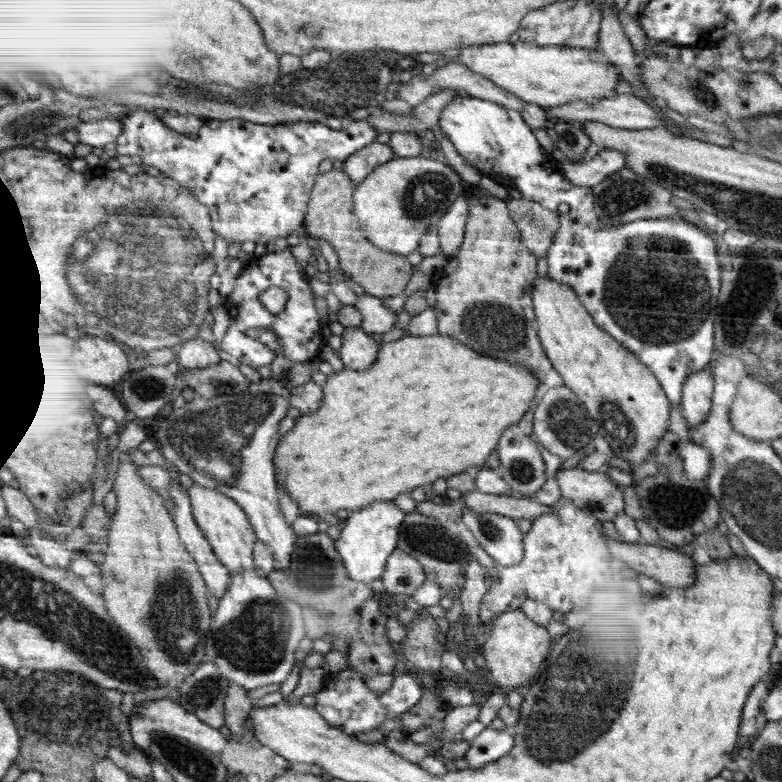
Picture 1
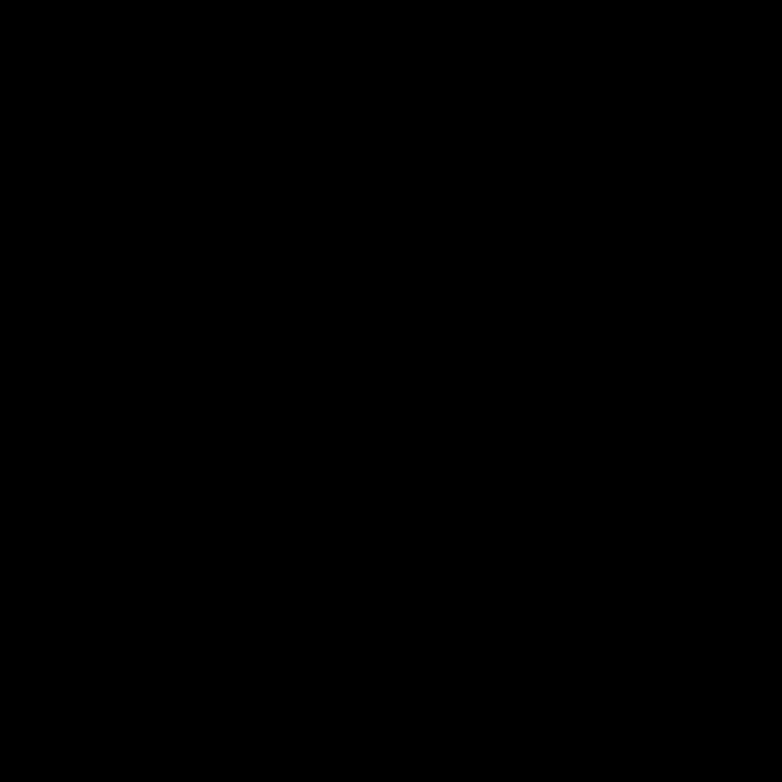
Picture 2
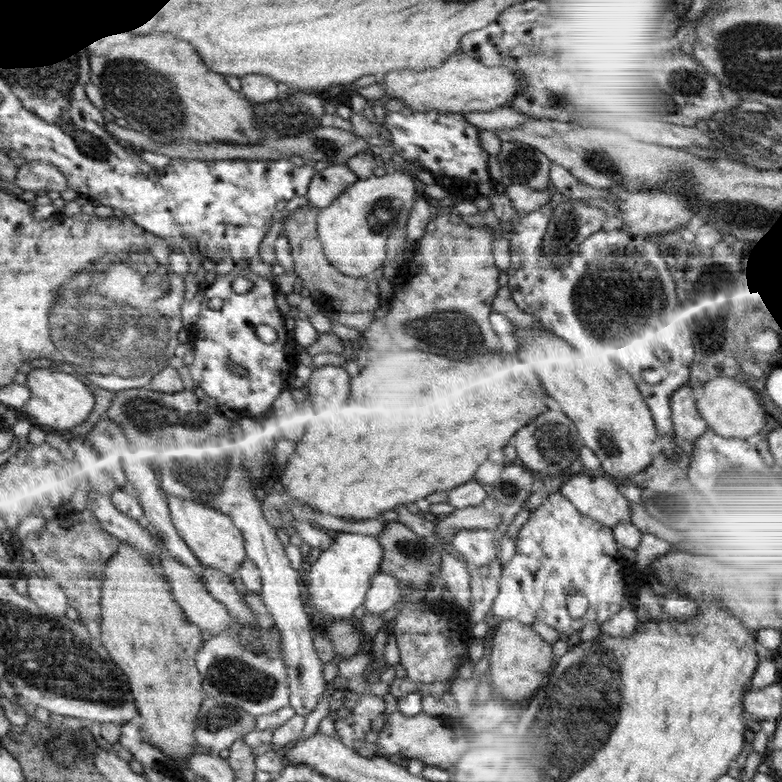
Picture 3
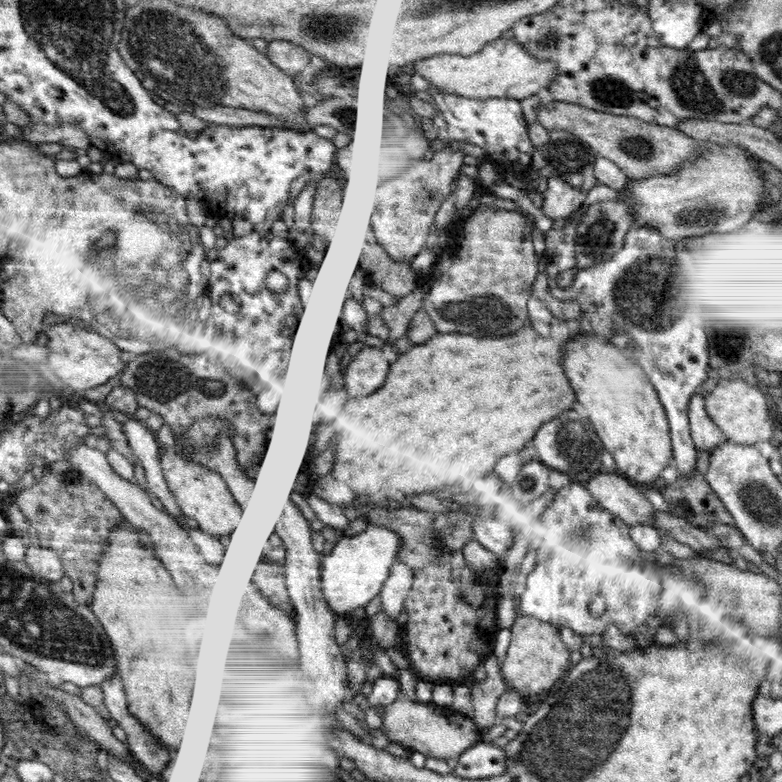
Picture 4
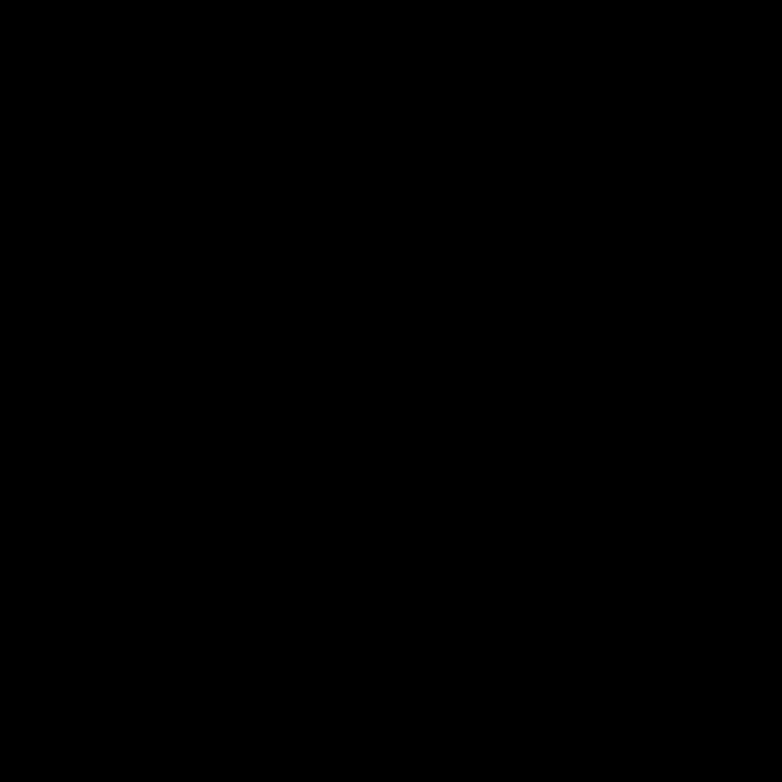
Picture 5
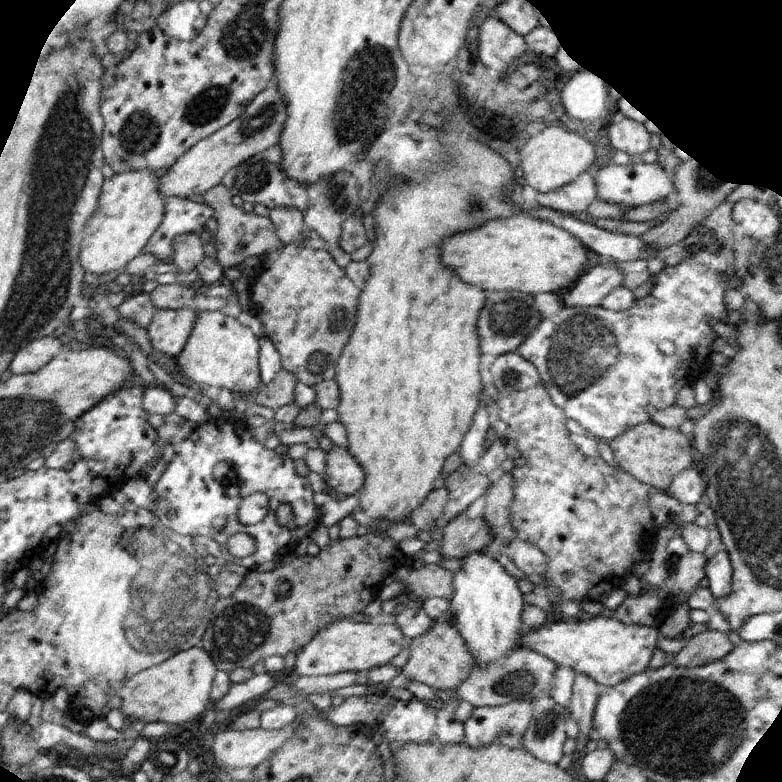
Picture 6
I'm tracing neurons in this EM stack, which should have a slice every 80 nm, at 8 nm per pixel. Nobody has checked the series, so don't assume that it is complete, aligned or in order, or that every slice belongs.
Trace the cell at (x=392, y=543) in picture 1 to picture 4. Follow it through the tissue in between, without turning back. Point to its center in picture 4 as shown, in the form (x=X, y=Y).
(x=354, y=574)

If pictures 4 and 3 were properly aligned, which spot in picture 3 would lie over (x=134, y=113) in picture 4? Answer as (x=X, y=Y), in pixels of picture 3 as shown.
(x=108, y=155)

